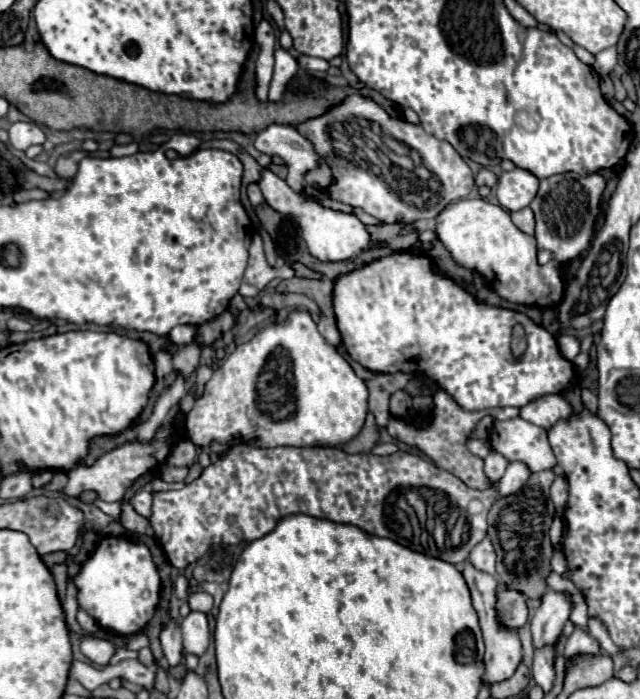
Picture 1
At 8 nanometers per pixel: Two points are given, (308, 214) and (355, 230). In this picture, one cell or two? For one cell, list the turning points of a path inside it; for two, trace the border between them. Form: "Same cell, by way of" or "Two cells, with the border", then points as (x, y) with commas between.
Same cell, by way of (309, 213)

